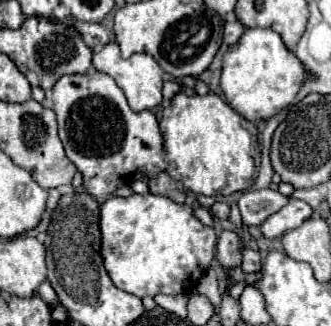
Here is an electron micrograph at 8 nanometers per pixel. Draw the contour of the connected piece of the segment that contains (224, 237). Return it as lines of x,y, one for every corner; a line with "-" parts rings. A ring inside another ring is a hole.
223,230
217,240
217,258
221,266
239,266
241,254
239,254
239,236
231,230

